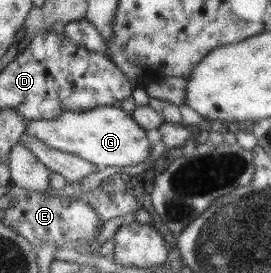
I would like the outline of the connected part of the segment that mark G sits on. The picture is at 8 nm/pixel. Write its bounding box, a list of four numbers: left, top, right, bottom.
[24,105,152,168]

